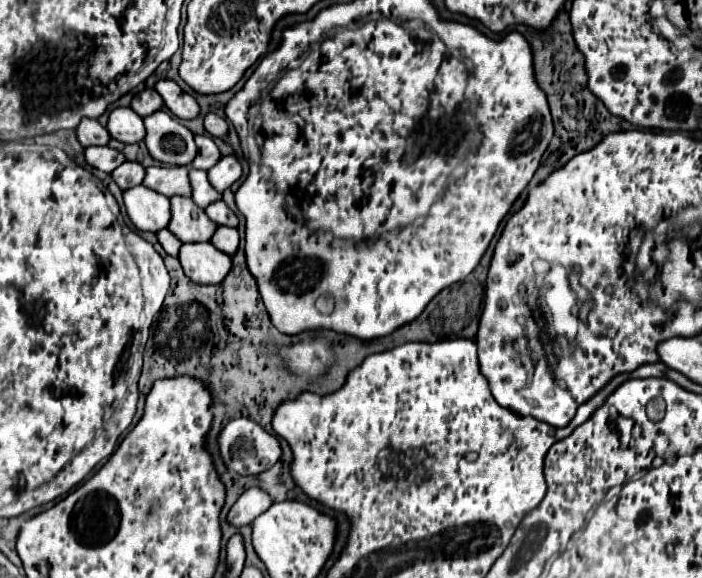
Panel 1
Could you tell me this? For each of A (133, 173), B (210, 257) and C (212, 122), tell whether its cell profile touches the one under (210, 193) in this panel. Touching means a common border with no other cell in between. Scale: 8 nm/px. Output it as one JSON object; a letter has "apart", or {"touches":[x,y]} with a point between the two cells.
{"A":"apart","B":"apart","C":"apart"}

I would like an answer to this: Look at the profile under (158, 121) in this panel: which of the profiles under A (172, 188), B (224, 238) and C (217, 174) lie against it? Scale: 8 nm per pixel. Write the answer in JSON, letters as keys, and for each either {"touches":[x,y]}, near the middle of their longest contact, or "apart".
{"A":{"touches":[179,165]},"B":"apart","C":"apart"}

